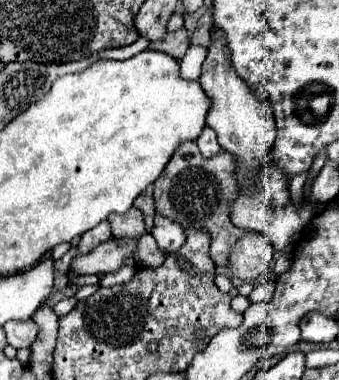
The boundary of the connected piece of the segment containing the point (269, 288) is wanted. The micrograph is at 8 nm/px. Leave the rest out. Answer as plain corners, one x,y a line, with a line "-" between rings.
264,280
260,284
256,284
254,292
248,296
252,302
266,302
272,298
275,291
275,283
273,281

